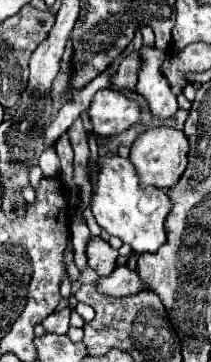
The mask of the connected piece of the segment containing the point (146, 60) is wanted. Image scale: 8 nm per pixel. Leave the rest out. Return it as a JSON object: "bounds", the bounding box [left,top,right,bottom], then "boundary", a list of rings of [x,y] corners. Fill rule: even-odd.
{"bounds":[136,46,178,118],"boundary":[[[142,46],[140,48],[140,72],[136,90],[148,100],[150,112],[158,118],[168,118],[176,114],[178,102],[170,90],[170,84],[162,72],[162,62],[166,58],[164,50],[156,46]]]}

